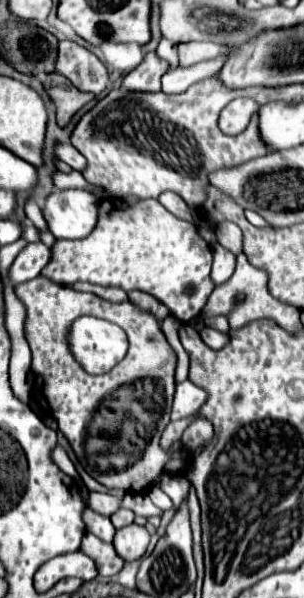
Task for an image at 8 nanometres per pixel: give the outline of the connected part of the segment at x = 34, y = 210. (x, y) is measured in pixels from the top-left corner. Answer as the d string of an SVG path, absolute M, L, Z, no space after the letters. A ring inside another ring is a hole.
M29 199L29 201L27 201L25 213L27 213L27 217L29 217L29 221L31 221L33 225L43 225L41 229L47 229L47 221L45 221L45 217L43 217L39 205L35 203L35 199Z

